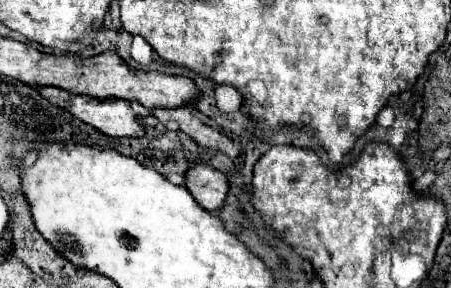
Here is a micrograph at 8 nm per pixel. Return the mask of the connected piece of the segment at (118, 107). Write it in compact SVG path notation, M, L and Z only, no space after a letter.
M53 86L37 88L43 98L59 108L71 112L75 118L97 128L109 136L143 136L143 126L137 122L137 114L129 108L125 100L97 100L89 96L71 96Z

